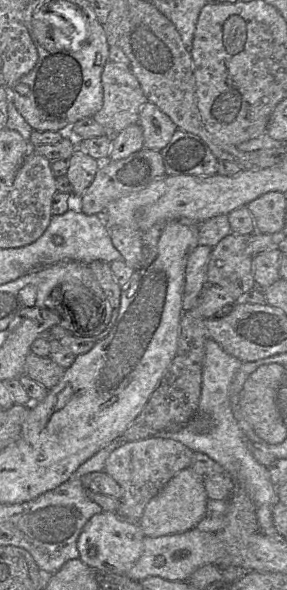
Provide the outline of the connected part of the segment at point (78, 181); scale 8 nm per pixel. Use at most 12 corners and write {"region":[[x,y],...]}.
{"region":[[83,150],[68,159],[66,177],[79,197],[102,162]]}

